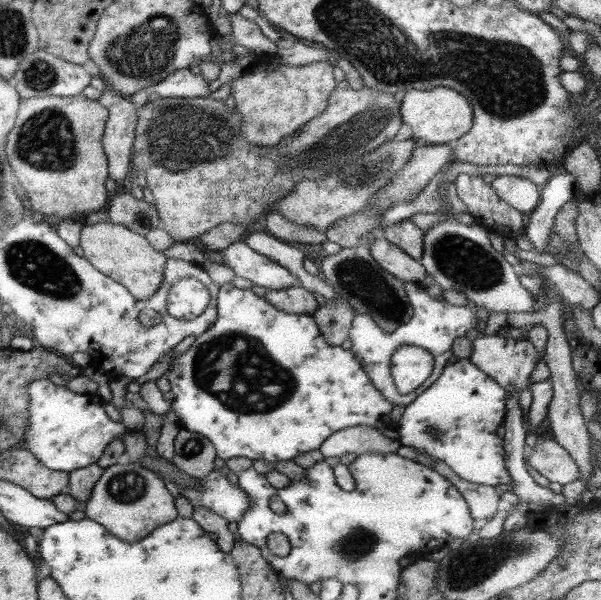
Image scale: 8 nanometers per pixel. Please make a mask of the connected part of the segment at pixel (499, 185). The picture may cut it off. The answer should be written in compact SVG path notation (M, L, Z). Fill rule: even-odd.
M498 175L490 185L503 202L523 213L532 212L541 200L540 187L525 177Z

